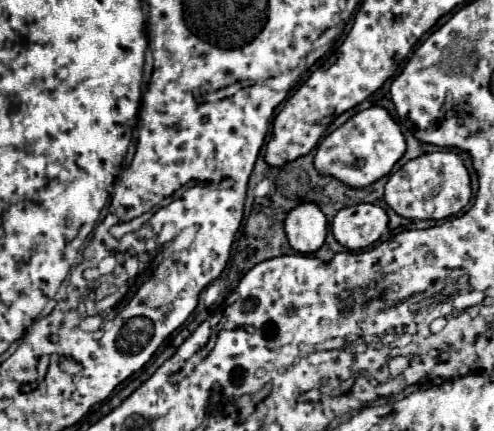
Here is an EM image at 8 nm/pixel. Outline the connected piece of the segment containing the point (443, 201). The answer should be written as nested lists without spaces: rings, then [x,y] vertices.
[[[428,152],[408,160],[384,186],[384,202],[404,218],[444,220],[458,214],[472,198],[470,174],[456,152]]]

